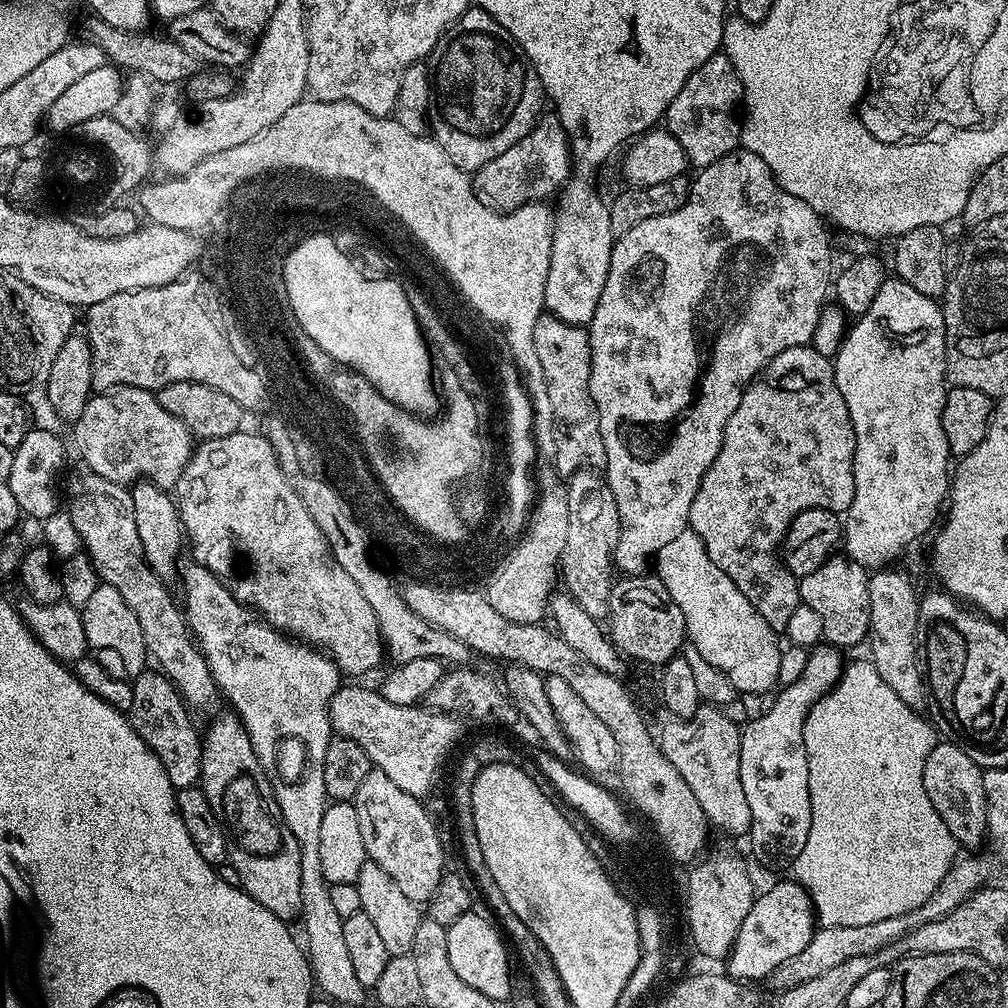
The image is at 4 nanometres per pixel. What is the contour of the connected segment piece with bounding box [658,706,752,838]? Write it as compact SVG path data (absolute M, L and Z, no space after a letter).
M702 706L690 718L677 720L675 718L667 721L661 732L658 732L658 743L670 766L686 778L686 786L694 790L694 798L698 798L698 806L706 814L709 825L713 829L721 828L732 836L747 837L752 823L750 822L750 806L746 803L746 794L742 791L742 774L740 773L740 734L741 725L736 724L724 713L720 706Z

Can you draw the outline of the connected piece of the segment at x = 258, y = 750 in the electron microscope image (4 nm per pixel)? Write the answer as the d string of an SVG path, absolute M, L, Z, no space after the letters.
M185 563L182 568L182 580L183 576L184 618L192 630L196 643L200 645L200 652L210 666L210 674L214 678L219 695L223 699L225 696L232 703L229 704L231 711L240 717L242 726L254 748L254 754L258 754L258 762L282 810L284 821L296 835L296 842L300 847L302 906L298 920L299 923L304 923L302 940L306 945L308 962L312 965L315 987L319 991L321 988L324 991L321 993L337 1005L360 1004L366 996L366 989L358 980L358 974L354 974L354 966L350 963L350 953L342 934L344 920L330 899L330 885L328 879L322 874L322 862L318 858L318 829L322 826L322 814L330 800L324 777L326 746L334 739L328 707L334 694L342 686L342 673L336 663L325 656L320 649L295 638L289 638L285 633L273 628L271 624L267 624L251 608L238 602L238 598L234 598L232 591L201 564Z

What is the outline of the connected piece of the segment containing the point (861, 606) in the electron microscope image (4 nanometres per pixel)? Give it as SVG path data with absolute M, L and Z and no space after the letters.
M833 554L818 566L818 570L814 570L814 574L799 577L800 602L810 606L810 610L822 618L824 640L841 650L867 641L870 626L869 575L869 569L854 562L847 554Z

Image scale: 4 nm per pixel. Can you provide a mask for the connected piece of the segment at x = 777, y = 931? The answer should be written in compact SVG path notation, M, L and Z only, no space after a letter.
M795 879L782 880L753 899L750 913L742 921L742 930L738 930L732 952L726 957L727 975L733 980L752 982L748 980L760 980L771 972L772 975L779 973L783 964L810 946L812 935L817 930L818 921L808 891Z

